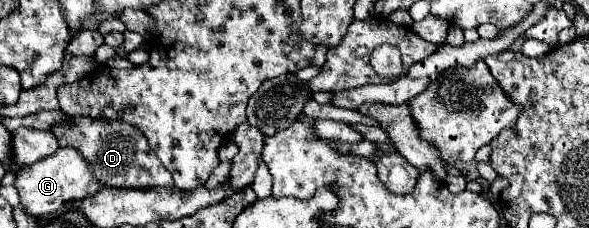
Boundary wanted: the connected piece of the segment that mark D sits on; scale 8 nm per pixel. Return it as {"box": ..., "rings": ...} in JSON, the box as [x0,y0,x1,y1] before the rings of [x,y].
{"box":[51,117,173,189],"rings":[[[71,117],[71,125],[57,125],[51,131],[61,147],[77,149],[85,161],[89,161],[95,179],[103,187],[125,189],[153,189],[173,187],[171,173],[163,167],[155,151],[149,147],[147,137],[125,121],[103,121],[95,117]]]}

